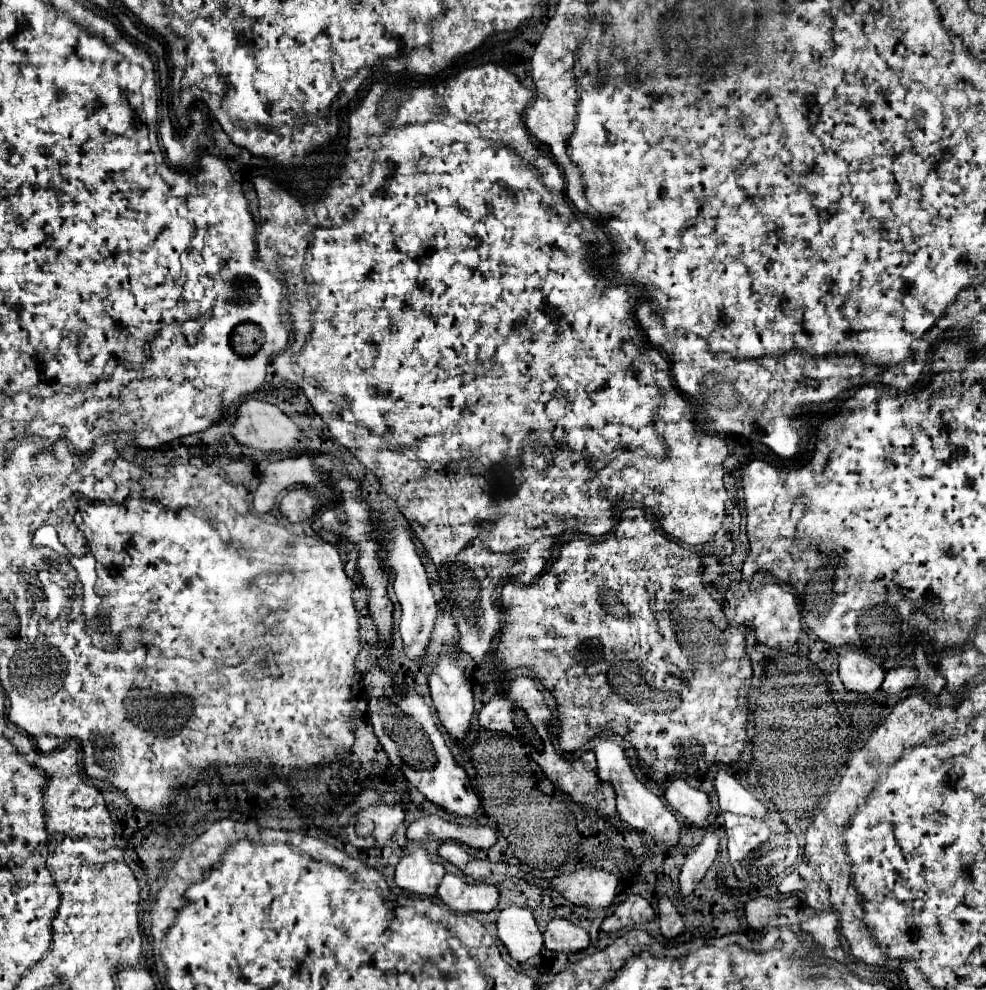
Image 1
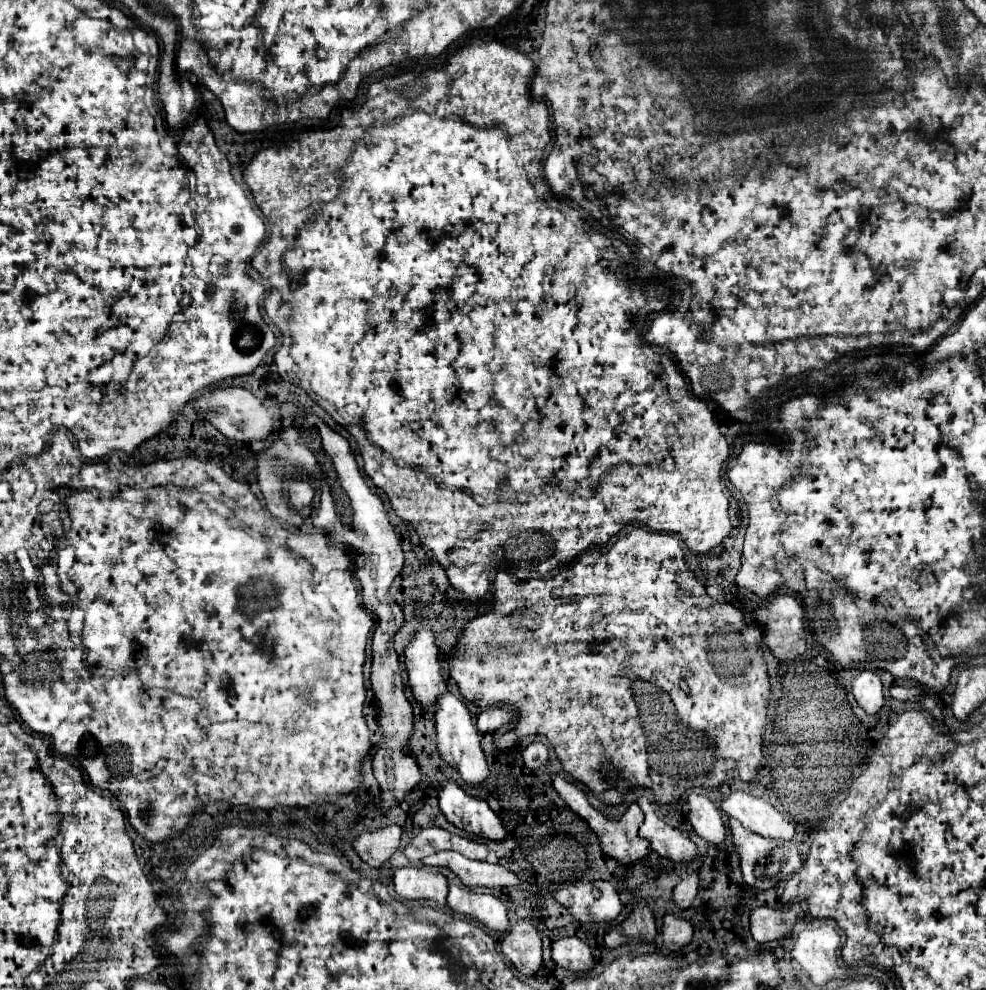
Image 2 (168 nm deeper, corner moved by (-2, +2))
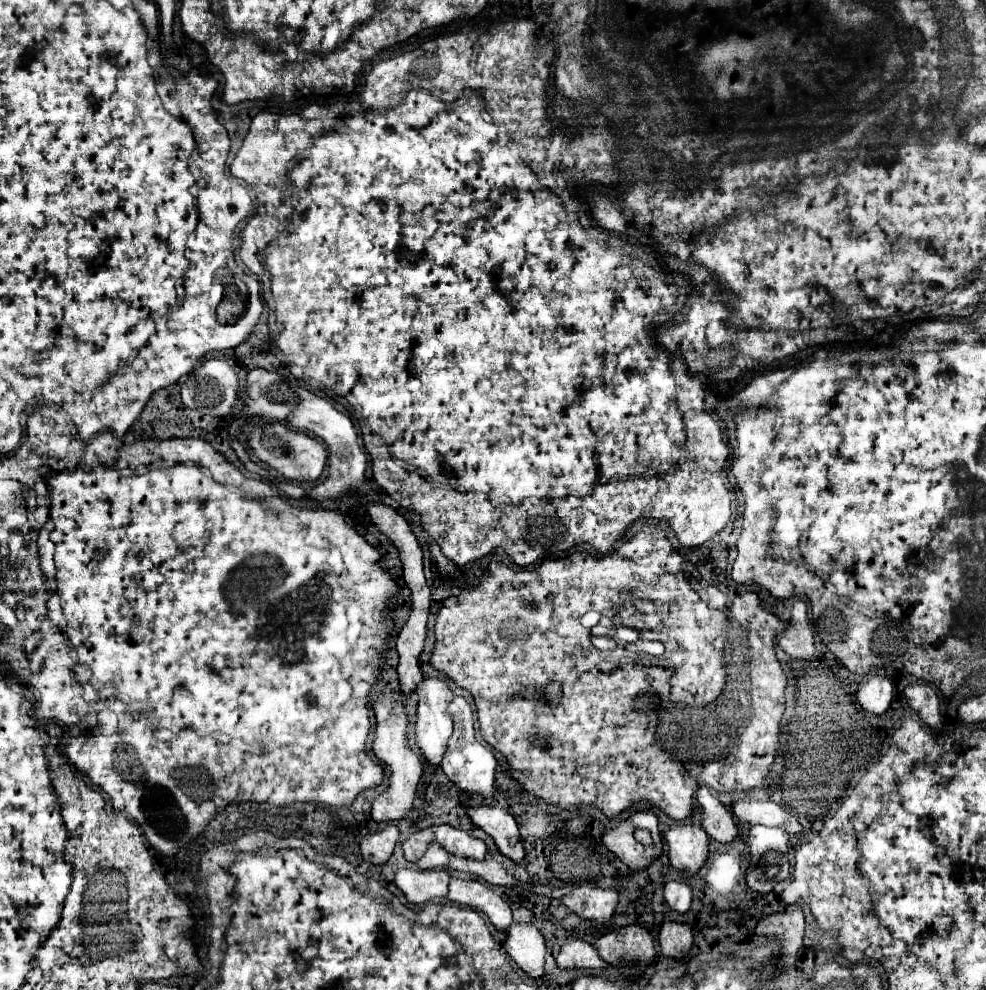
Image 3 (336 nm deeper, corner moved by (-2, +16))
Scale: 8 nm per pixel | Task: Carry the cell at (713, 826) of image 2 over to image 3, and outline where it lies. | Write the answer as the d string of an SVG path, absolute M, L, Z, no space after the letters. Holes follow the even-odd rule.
M701 786L697 790L697 800L699 800L699 806L703 810L703 822L701 826L705 828L705 832L721 842L721 844L727 844L727 842L733 842L737 838L737 826L735 826L735 820L733 820L733 814L727 806L723 806L717 796L707 788L707 786Z

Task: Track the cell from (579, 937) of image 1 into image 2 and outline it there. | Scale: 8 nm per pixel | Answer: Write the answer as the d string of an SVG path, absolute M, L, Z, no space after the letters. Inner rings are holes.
M561 936L553 942L553 962L573 972L587 972L593 968L589 946L577 936Z

